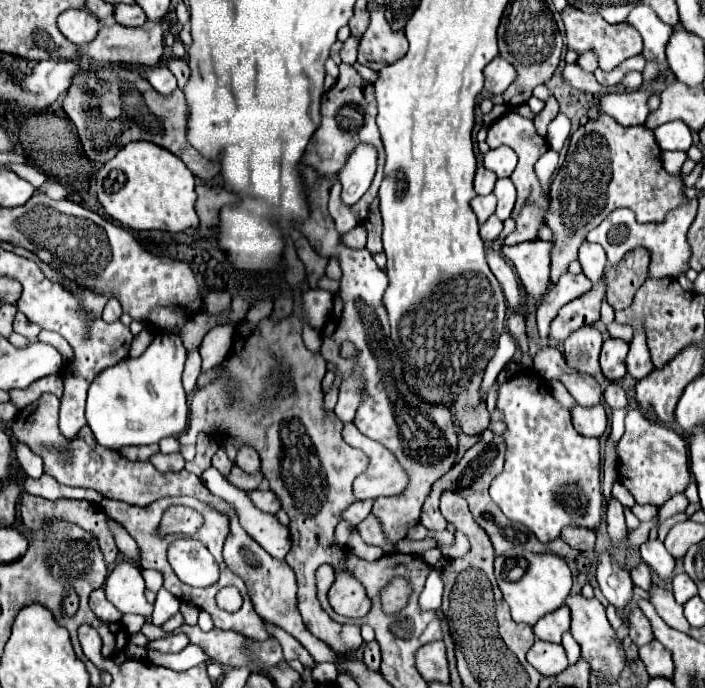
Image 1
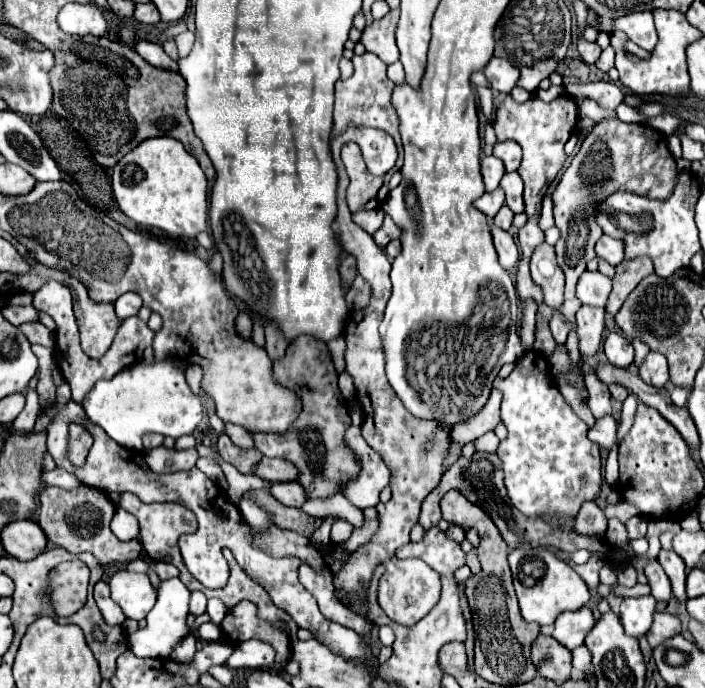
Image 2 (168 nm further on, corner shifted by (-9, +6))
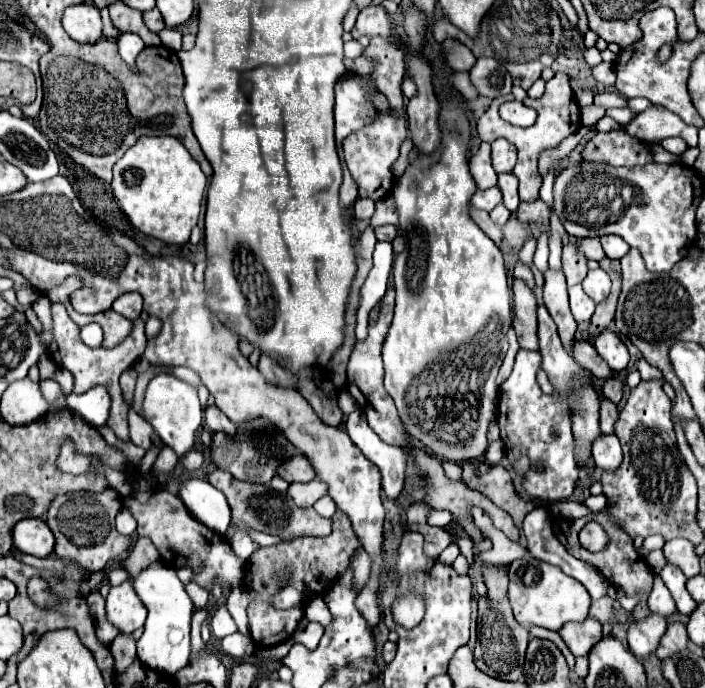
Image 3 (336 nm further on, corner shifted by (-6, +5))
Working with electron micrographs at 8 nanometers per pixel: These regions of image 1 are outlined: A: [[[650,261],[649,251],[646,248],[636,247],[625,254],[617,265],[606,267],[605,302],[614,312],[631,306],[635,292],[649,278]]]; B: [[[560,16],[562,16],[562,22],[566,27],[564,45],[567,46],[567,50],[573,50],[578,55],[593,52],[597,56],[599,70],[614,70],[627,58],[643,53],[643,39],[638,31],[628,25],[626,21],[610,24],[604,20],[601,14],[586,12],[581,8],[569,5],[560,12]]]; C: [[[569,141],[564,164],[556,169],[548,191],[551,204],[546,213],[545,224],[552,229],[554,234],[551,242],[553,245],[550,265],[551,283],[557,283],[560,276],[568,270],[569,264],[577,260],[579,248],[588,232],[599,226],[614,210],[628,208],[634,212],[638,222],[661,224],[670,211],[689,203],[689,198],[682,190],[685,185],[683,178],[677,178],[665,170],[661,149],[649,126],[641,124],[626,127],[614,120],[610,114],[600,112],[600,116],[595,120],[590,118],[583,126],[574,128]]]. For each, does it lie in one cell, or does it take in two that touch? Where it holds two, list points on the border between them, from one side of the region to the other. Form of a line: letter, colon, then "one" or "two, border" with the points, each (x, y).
A: one
B: one
C: one

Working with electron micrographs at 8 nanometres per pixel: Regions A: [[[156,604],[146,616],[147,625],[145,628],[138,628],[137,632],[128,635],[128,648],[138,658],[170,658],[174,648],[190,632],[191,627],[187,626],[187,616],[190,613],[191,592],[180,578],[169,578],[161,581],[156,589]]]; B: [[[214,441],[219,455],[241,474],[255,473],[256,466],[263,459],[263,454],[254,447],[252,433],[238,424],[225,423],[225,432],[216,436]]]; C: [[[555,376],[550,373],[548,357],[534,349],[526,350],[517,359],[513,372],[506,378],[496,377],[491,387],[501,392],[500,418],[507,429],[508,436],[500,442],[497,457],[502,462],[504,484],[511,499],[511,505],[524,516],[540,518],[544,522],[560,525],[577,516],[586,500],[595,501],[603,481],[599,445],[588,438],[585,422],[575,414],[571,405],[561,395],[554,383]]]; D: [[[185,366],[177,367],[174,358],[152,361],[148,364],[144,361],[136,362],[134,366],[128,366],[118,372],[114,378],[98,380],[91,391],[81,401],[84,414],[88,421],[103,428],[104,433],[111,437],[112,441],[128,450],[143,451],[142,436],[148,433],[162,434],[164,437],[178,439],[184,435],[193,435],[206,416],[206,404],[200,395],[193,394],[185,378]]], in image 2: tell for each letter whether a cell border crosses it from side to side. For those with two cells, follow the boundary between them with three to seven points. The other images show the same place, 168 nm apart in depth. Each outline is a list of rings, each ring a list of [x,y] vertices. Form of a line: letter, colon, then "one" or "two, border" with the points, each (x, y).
A: one
B: two, border (224, 432), (240, 447), (254, 447)
C: one
D: one

